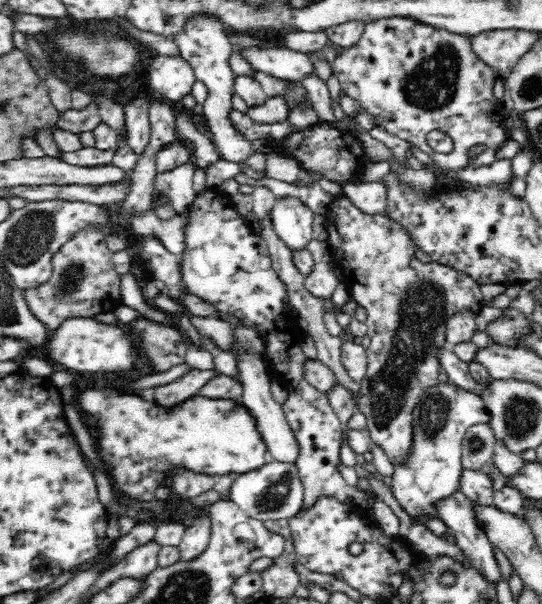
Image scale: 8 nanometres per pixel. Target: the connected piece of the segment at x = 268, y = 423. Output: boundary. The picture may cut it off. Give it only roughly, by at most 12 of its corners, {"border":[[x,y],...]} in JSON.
{"border":[[238,361],[241,402],[274,461],[296,465],[299,441],[269,389],[267,361]]}

